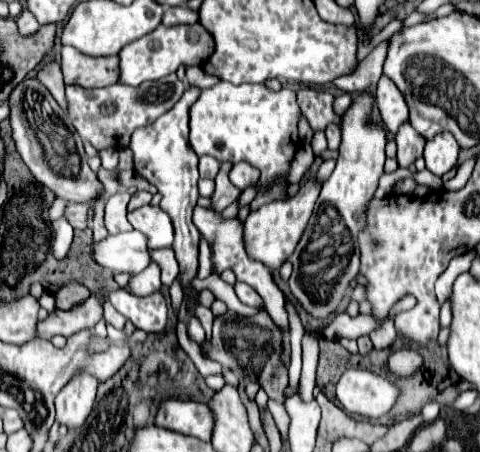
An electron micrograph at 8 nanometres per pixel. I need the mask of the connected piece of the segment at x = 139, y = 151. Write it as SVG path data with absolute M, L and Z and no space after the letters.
M190 86L170 112L166 112L146 128L134 130L128 144L128 148L134 154L134 170L158 188L158 194L162 196L160 206L172 218L176 232L172 250L176 252L176 260L182 270L182 286L186 286L188 280L196 278L198 270L200 232L192 224L192 210L198 200L198 156L188 144L188 108L198 98L198 92L198 88Z

